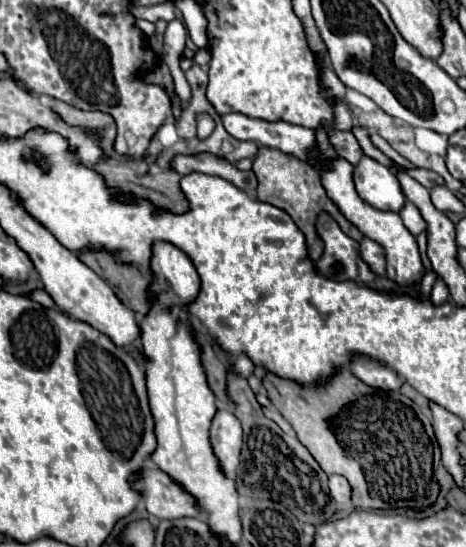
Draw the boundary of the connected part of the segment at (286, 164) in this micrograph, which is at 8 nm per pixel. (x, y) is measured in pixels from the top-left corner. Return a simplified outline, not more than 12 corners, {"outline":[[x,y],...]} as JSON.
{"outline":[[260,148],[258,200],[286,210],[314,262],[324,254],[316,218],[328,212],[358,242],[308,162]]}

